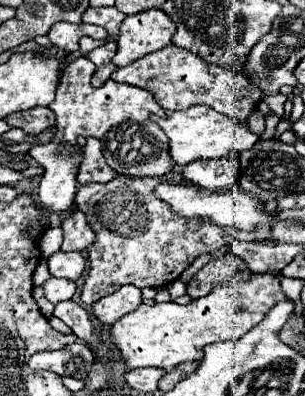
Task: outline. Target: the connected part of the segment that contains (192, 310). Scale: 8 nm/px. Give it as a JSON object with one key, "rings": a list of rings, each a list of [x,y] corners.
{"rings":[[[276,273],[252,275],[248,281],[230,281],[228,285],[216,285],[212,293],[202,299],[194,299],[188,305],[156,303],[140,305],[136,311],[124,315],[112,325],[112,339],[122,353],[122,361],[128,369],[136,367],[160,367],[164,371],[186,361],[200,361],[202,349],[216,341],[238,339],[244,331],[252,329],[262,317],[278,303],[286,299],[280,289],[280,277]]]}

